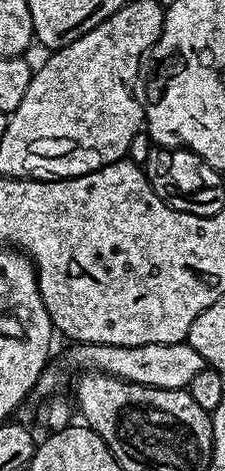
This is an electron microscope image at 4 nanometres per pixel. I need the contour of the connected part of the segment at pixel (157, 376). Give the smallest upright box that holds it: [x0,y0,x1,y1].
[70,342,208,389]

